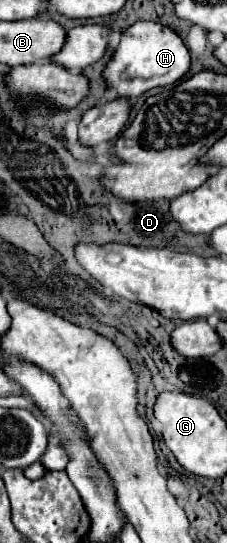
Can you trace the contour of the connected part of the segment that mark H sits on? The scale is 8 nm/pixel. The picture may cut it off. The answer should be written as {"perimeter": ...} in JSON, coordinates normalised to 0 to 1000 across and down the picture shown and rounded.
{"perimeter":[[[604,39],[577,46],[542,68],[524,87],[507,90],[507,101],[489,105],[463,145],[480,164],[507,168],[507,179],[612,179],[683,160],[727,160],[780,153],[841,120],[841,98],[789,61],[771,61],[753,50],[674,42],[674,39]]]}

